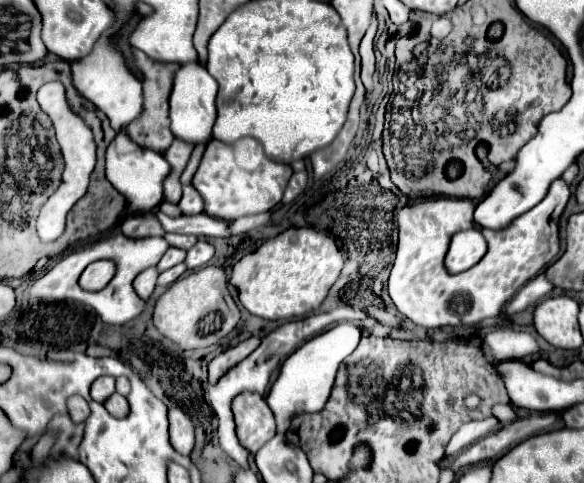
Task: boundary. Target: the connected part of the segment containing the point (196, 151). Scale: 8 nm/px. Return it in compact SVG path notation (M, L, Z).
M199 144L198 146L194 147L190 160L180 177L180 182L182 185L191 184L192 177L195 174L199 166L199 163L202 158L202 154L204 153L205 147L206 145L204 144Z

